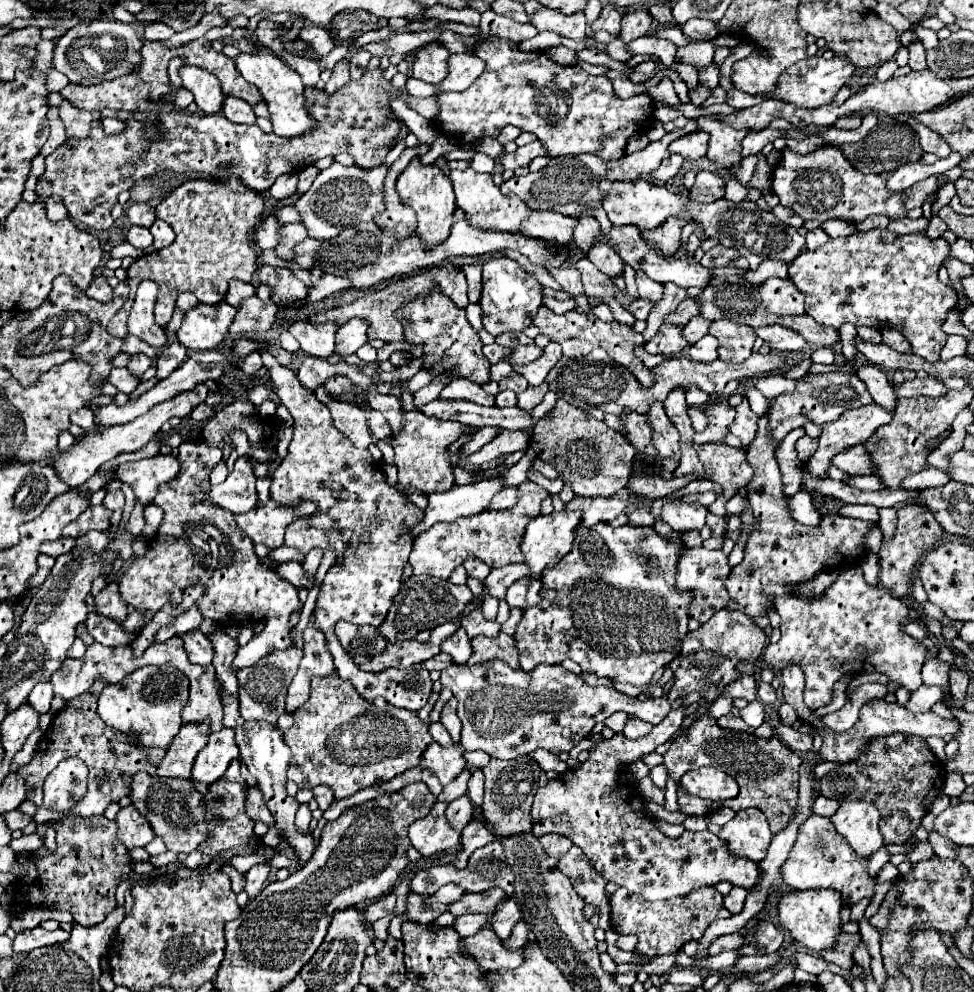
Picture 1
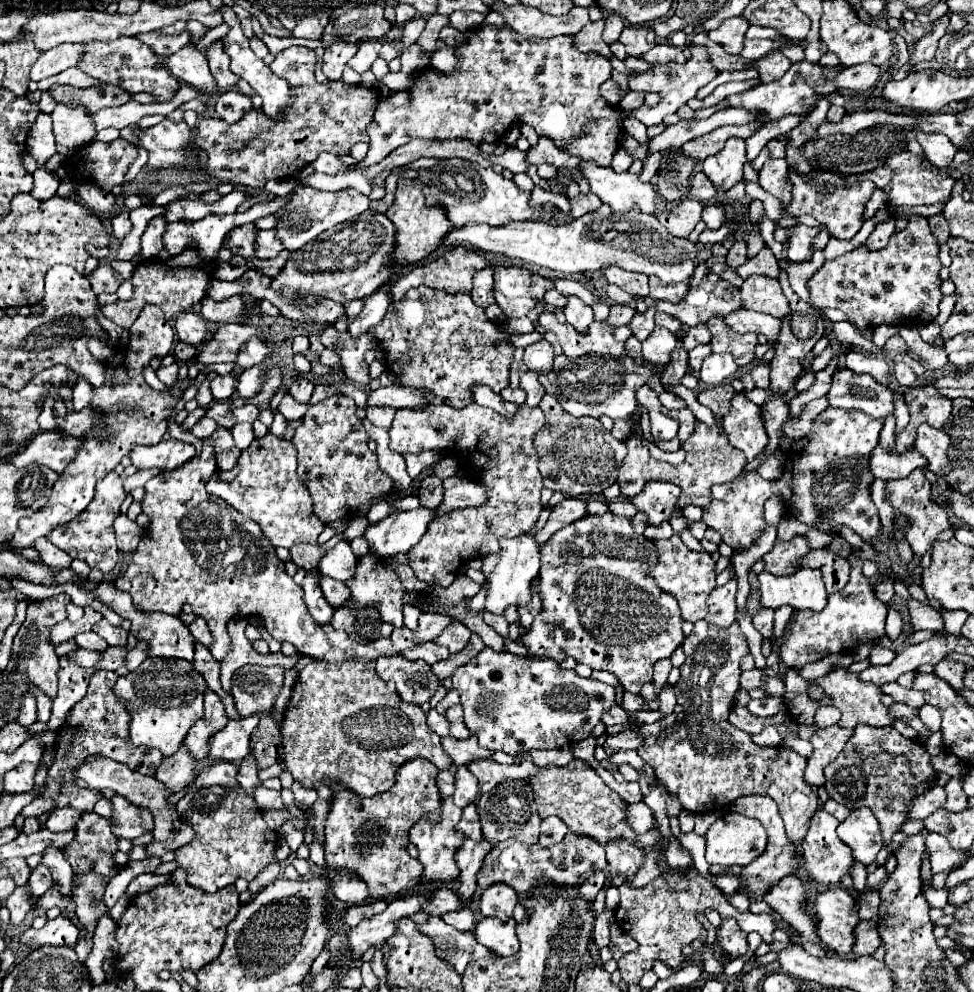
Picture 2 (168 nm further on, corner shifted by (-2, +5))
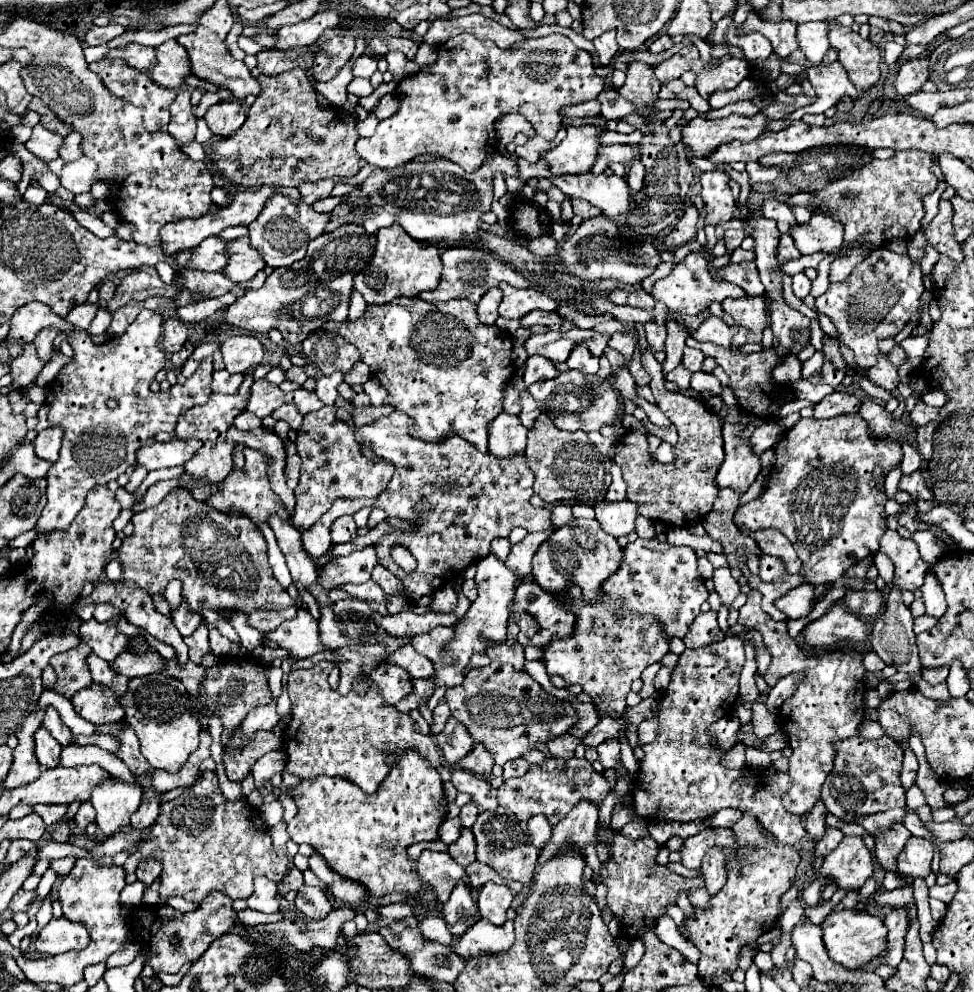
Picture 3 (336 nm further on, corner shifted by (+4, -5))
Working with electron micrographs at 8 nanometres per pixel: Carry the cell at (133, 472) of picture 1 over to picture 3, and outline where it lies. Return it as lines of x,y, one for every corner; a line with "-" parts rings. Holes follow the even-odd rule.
172,435
168,443
154,443
154,445
140,447
136,457
138,457
138,465
144,465
148,471
154,471
154,469
184,465
184,461
192,459
192,455
198,449
200,449
200,441
196,441
196,437
180,439

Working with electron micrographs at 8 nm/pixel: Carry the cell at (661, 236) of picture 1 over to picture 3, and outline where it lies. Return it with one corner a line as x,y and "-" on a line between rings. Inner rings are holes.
692,205
686,209
684,217
676,223
676,227
672,229
672,233
664,239
666,247
680,247
688,241
692,241
696,237
696,225
698,225
698,219
700,219
700,213
698,209

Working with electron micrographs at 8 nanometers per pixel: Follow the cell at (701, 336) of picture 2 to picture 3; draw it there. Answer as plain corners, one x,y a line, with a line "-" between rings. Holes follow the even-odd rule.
690,347
684,349
684,359
682,359
682,363
684,363
684,367
690,369
692,373
702,371
702,361
704,361
704,353
702,353
702,351
690,349

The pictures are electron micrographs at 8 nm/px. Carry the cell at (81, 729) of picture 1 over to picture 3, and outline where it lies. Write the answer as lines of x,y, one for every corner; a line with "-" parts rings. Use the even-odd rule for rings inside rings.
120,721
110,723
110,725
100,725
96,733
112,733
112,735
116,735
120,739
122,747
118,751
118,757
130,767
132,775
140,777
140,775
146,775
150,771
150,765
144,761
144,757
140,753
138,737
136,737
136,733
132,733
130,725
122,725

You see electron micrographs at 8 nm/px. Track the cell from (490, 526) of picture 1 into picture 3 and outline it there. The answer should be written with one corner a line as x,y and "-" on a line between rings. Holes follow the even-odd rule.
394,411
373,424
354,429
358,445
366,442
374,455
390,459
395,465
394,477
388,489
376,499
336,499
330,511
302,533
302,543
312,557
320,557
332,544
332,521
340,515
354,515
362,507
378,507
388,513
388,519
398,517
416,523
414,531
392,529
388,539
380,539
376,543
376,551
380,565
402,581
404,591
412,601
418,601
446,583
454,583
456,575
460,575
468,565
488,557
492,539
508,537
514,527
524,527
528,533
546,531
552,527
552,523
550,509
536,509
530,505
530,497
534,495
534,475
528,469
524,455
496,459
490,453
480,453
472,443
458,435
442,443
422,443
408,435
410,425
412,421
404,413
-
416,503
422,503
422,511
418,513
414,511
-
390,543
404,543
416,557
418,565
412,573
404,571
392,561

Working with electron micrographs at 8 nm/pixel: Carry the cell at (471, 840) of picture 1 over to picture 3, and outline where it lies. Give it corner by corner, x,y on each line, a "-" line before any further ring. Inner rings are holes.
458,883
458,887
452,891
450,899
442,907
442,915
454,937
460,937
470,925
478,921
478,907
464,883

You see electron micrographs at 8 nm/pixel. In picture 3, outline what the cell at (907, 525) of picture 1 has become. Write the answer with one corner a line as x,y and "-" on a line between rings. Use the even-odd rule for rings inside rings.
848,591
842,599
842,603
848,607
848,611
858,613
860,617
874,617
882,609
882,593
880,591

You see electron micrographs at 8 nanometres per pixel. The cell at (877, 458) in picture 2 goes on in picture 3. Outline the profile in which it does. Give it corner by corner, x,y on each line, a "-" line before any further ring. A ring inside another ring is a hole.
916,471
912,475
904,475
902,481
900,481
900,489
910,493
912,497
918,497
918,499
924,499
924,501
932,499
932,491
930,491
930,487
926,487
920,471

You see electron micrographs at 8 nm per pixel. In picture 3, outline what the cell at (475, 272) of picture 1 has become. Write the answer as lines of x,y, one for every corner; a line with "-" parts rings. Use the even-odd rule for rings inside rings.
492,287
478,303
478,317
484,325
494,325
498,319
498,305
502,301
502,293
498,287

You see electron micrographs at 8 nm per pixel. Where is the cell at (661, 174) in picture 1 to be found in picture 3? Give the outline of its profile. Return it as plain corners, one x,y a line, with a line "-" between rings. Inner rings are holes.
636,159
630,169
628,169
628,175
626,175
626,181
630,185
630,189
636,193
640,187
642,187
642,181
644,181
644,165
640,159

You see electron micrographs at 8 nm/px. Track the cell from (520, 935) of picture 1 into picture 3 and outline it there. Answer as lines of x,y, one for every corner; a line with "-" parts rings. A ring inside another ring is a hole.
478,919
454,943
452,949
456,949
456,953
460,953
460,957
472,957
472,955
482,955
482,953
506,951
512,943
514,943
512,921
506,921
502,927
496,927
486,919

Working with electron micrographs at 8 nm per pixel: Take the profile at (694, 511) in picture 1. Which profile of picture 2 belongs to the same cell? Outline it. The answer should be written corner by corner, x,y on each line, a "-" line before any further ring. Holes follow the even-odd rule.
650,481
646,489
630,499
638,511
648,513
648,523
650,525
660,525
662,521
670,521
672,513
678,509
678,497
680,497
680,487
674,483
662,483
662,481

